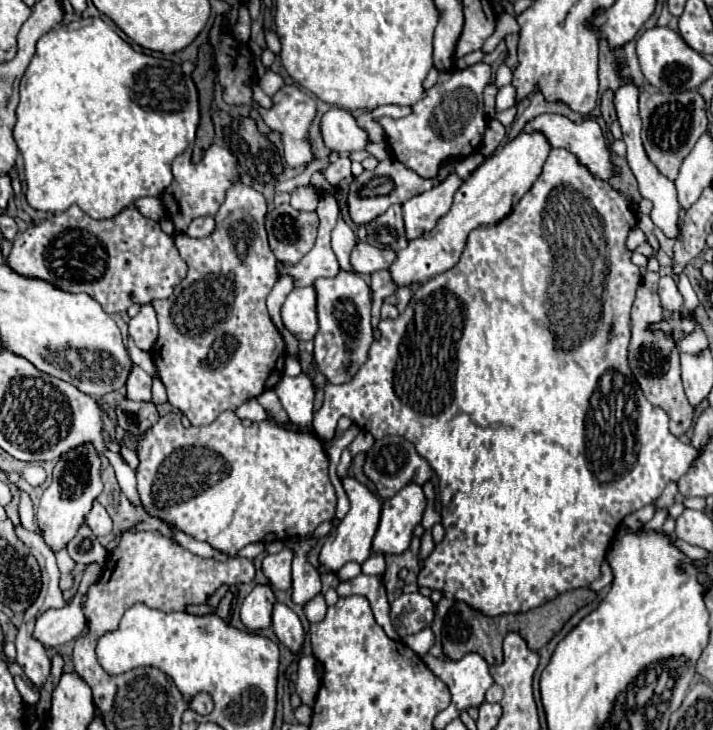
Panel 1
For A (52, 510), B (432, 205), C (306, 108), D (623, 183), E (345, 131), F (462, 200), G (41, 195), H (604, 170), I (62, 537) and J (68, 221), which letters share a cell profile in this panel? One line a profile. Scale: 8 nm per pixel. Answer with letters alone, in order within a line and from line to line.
A I
B
C
D
E
F
G
H
J

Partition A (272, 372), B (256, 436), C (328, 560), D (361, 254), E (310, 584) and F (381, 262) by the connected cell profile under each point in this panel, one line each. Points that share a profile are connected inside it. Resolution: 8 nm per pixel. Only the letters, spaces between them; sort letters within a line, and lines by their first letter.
A
B
C
D F
E

